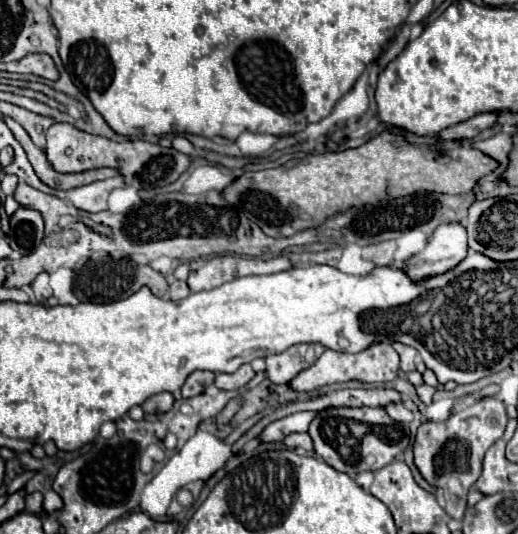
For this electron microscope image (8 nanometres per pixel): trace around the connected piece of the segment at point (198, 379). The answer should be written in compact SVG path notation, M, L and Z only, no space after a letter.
M195 370L193 374L189 374L189 378L185 380L183 388L181 388L181 394L183 398L193 398L197 394L201 394L207 386L211 386L215 380L215 374L213 372L203 372L203 370Z

